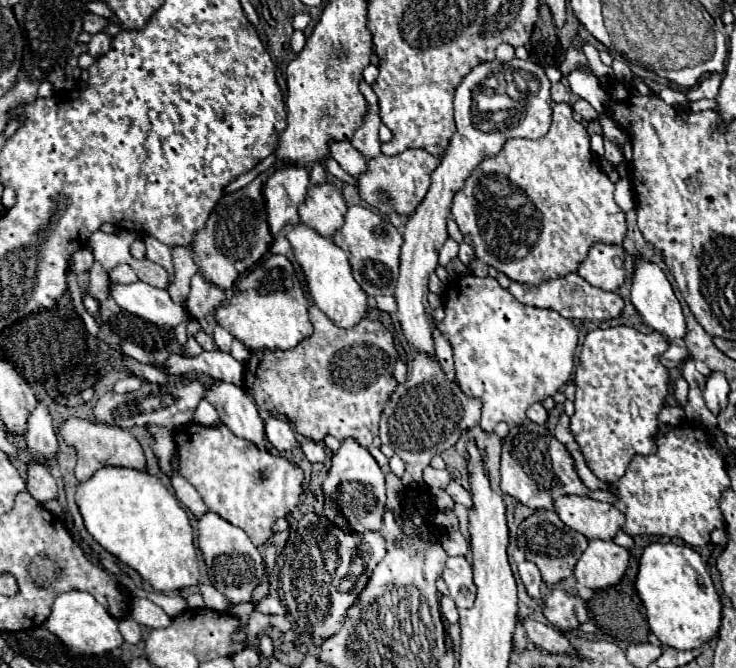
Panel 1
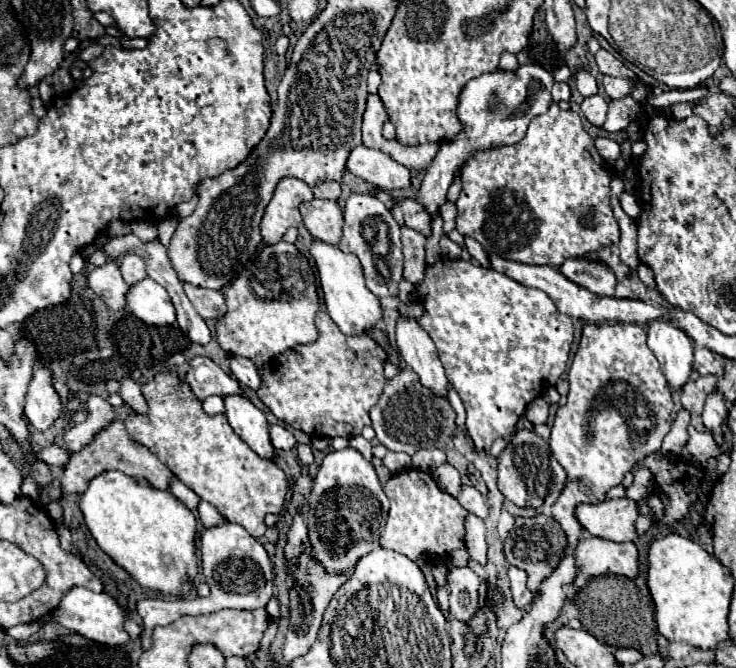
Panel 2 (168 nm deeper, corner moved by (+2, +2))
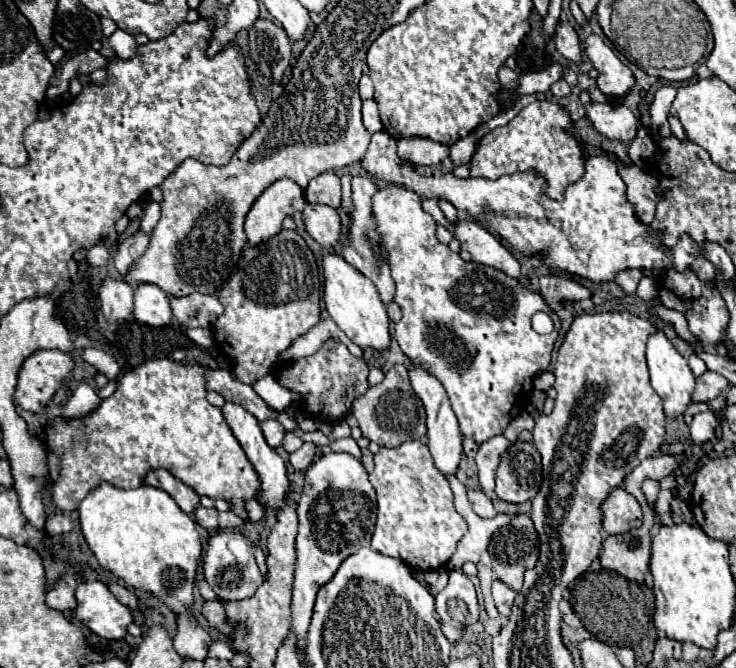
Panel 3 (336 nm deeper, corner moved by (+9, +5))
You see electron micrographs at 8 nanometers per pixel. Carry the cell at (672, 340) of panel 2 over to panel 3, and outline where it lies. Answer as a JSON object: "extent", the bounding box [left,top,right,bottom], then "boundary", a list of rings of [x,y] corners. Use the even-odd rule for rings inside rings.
{"extent":[646,330,694,418],"boundary":[[[658,330],[654,336],[648,340],[646,348],[646,358],[648,358],[648,368],[650,368],[650,380],[656,390],[656,394],[664,402],[664,412],[668,418],[678,418],[686,412],[686,408],[692,404],[692,392],[694,392],[694,374],[688,368],[688,362],[684,356],[680,356],[674,348],[674,344],[664,336],[662,330]]]}

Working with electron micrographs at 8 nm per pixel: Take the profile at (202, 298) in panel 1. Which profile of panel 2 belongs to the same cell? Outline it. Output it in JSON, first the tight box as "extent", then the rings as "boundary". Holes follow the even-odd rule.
{"extent":[183,283,225,321],"boundary":[[[183,283],[183,287],[185,287],[185,295],[189,297],[195,311],[203,319],[209,321],[209,319],[219,319],[221,315],[225,315],[225,299],[219,291],[193,287],[191,283]]]}

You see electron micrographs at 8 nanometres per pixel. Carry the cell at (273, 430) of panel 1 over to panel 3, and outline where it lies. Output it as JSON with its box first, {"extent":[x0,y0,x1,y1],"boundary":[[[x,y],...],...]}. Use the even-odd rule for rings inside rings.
{"extent":[260,420,286,448],"boundary":[[[264,420],[264,422],[260,422],[260,428],[264,432],[264,438],[266,438],[268,446],[278,448],[282,444],[282,438],[284,438],[286,430],[284,430],[284,426],[280,422],[276,422],[276,420]]]}

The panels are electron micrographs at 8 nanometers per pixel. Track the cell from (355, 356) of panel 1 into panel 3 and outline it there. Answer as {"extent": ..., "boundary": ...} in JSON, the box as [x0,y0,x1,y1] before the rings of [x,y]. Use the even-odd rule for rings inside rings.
{"extent":[276,338,368,424],"boundary":[[[334,338],[326,340],[312,356],[300,358],[276,374],[282,386],[304,394],[300,408],[324,424],[334,424],[346,418],[350,414],[354,398],[362,396],[368,390],[368,364],[362,358],[352,356],[348,348]]]}

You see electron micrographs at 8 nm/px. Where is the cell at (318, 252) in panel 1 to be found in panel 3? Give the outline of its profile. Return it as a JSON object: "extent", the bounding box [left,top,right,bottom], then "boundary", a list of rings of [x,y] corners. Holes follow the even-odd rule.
{"extent":[324,254,390,350],"boundary":[[[330,254],[324,256],[324,304],[332,320],[338,328],[360,348],[372,350],[388,350],[390,346],[390,318],[386,314],[386,306],[382,304],[372,280],[362,276],[354,266],[350,266],[342,256]]]}

